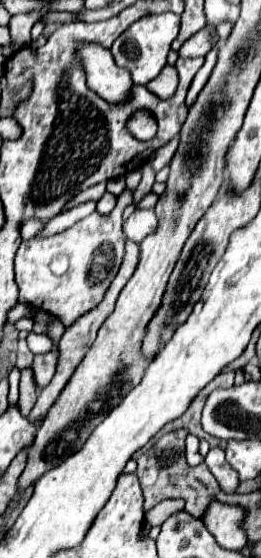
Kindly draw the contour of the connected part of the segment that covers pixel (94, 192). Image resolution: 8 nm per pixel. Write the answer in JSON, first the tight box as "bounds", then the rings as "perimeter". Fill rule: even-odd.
{"bounds":[62,181,106,211],"perimeter":[[[106,181],[94,185],[94,187],[90,187],[90,189],[86,189],[86,191],[80,191],[80,193],[72,199],[72,203],[66,203],[66,207],[64,207],[62,211],[70,209],[70,207],[74,207],[74,205],[86,203],[86,201],[98,201],[98,199],[104,195],[104,191],[106,191]]]}

